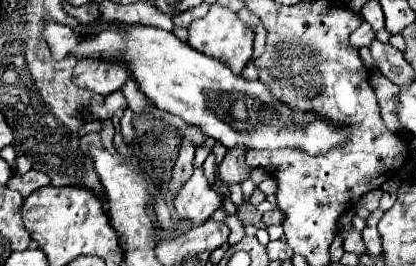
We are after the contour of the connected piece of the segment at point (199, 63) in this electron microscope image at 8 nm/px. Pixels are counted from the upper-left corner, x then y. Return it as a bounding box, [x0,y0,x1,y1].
[44,22,350,156]

